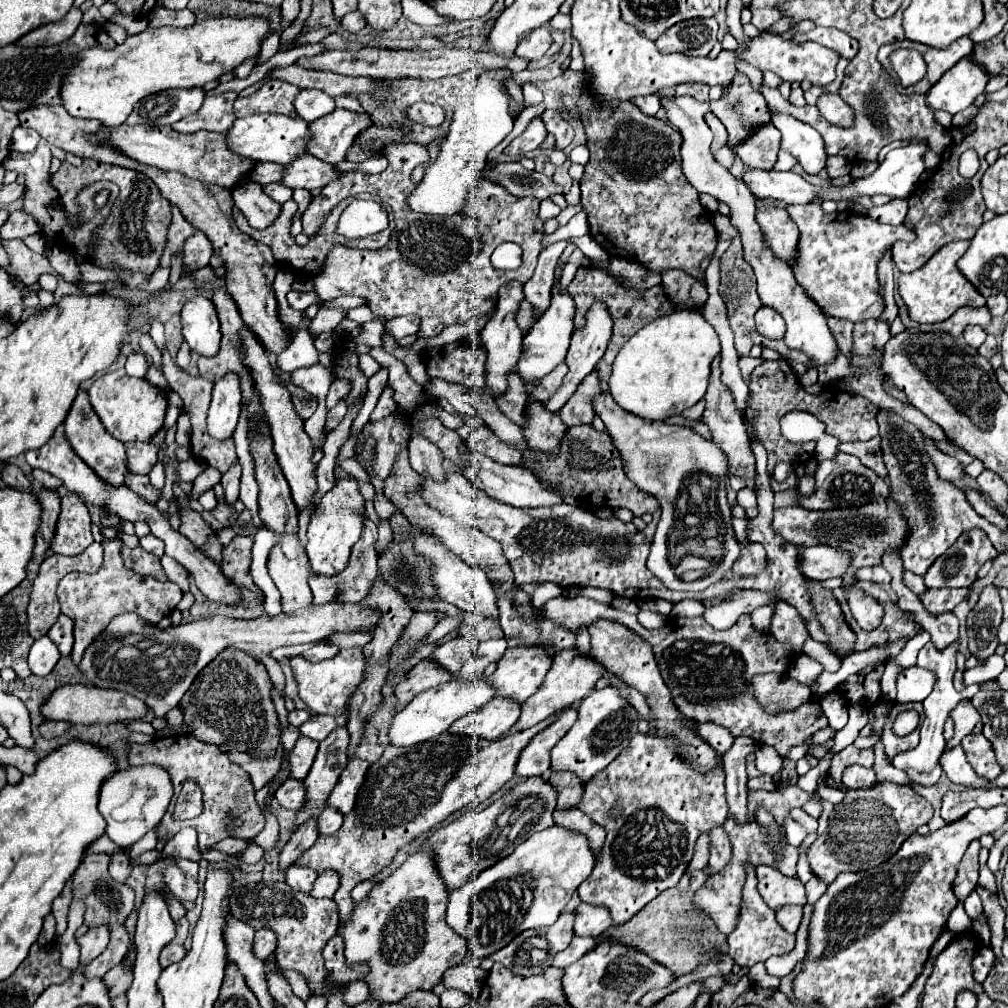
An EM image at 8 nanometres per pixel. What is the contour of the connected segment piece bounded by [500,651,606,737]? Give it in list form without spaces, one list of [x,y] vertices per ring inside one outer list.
[[[560,651],[560,653],[554,657],[552,667],[550,667],[550,671],[546,673],[546,679],[544,679],[544,683],[540,685],[540,689],[538,689],[532,697],[528,697],[528,699],[524,701],[524,705],[522,705],[522,715],[520,715],[520,719],[516,721],[516,725],[512,727],[512,731],[508,731],[508,733],[504,733],[504,735],[500,735],[500,737],[508,737],[508,735],[512,735],[512,733],[516,733],[516,731],[528,729],[528,727],[532,727],[532,725],[544,721],[546,717],[556,715],[556,713],[562,711],[562,709],[572,707],[572,705],[578,703],[582,697],[586,697],[586,695],[590,695],[590,693],[594,691],[594,685],[596,685],[596,681],[602,677],[604,671],[606,671],[604,665],[586,659],[586,657],[582,657],[580,653],[576,653],[576,651]]]

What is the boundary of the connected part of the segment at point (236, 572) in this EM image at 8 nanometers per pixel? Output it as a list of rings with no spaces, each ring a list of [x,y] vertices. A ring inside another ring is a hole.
[[[236,537],[232,539],[230,545],[224,547],[224,575],[228,579],[234,579],[236,583],[242,583],[250,591],[262,595],[262,591],[254,585],[252,575],[250,575],[250,561],[252,561],[252,539],[250,537]]]

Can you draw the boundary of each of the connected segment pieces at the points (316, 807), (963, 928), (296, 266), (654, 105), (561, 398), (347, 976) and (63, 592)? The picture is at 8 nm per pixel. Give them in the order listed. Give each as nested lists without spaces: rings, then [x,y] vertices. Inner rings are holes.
[[[336,727],[324,741],[320,741],[314,765],[304,779],[306,801],[296,813],[296,827],[312,819],[312,815],[322,813],[332,787],[338,783],[338,777],[348,763],[348,743],[350,735],[346,727]]]
[[[958,903],[956,909],[950,913],[950,917],[948,917],[948,931],[952,935],[970,933],[970,929],[968,929],[968,915],[964,911],[963,903]]]
[[[290,199],[290,201],[286,201],[284,205],[282,205],[282,213],[280,213],[280,217],[274,221],[274,225],[270,225],[268,229],[264,229],[264,231],[258,231],[258,229],[252,229],[250,225],[248,225],[248,221],[244,219],[244,215],[242,215],[242,211],[240,209],[236,209],[234,207],[234,221],[236,221],[236,225],[238,225],[238,229],[242,231],[242,233],[246,233],[246,235],[250,235],[252,239],[258,239],[258,241],[262,241],[262,243],[266,243],[270,249],[272,249],[272,253],[274,253],[274,259],[276,259],[276,263],[280,265],[280,267],[284,267],[284,265],[288,265],[292,271],[302,271],[304,275],[310,275],[310,277],[314,277],[314,275],[318,275],[320,271],[324,271],[324,259],[328,257],[328,251],[332,249],[332,247],[310,247],[310,243],[308,245],[298,245],[296,241],[294,241],[294,237],[290,235],[290,225],[292,225],[292,217],[296,215],[296,211],[298,211],[298,205],[296,205],[296,201],[294,199]]]
[[[648,95],[648,97],[636,97],[634,103],[638,105],[638,109],[644,113],[644,115],[650,115],[650,117],[656,117],[658,109],[660,109],[660,101],[656,95]]]
[[[594,303],[590,307],[590,311],[586,313],[586,327],[582,329],[576,329],[574,335],[572,335],[572,341],[570,341],[570,349],[568,349],[568,355],[566,355],[566,365],[568,365],[568,373],[560,385],[560,389],[556,391],[556,395],[552,395],[552,399],[544,401],[544,407],[548,407],[548,411],[560,411],[564,407],[564,403],[570,399],[570,395],[578,389],[578,385],[582,383],[582,379],[586,375],[590,375],[596,367],[596,363],[602,359],[606,347],[608,347],[608,341],[612,337],[612,317],[608,313],[608,309],[604,307],[604,303]]]
[[[340,934],[332,937],[323,949],[322,956],[327,969],[326,980],[330,986],[337,984],[344,985],[350,981],[364,979],[369,971],[367,963],[356,963],[346,965],[344,957],[344,942]]]
[[[104,539],[102,547],[104,547],[104,563],[98,573],[94,575],[68,573],[58,585],[58,601],[60,601],[62,613],[74,621],[72,661],[76,667],[80,665],[80,659],[88,643],[92,643],[92,639],[96,639],[96,635],[100,635],[100,631],[104,631],[104,627],[108,627],[108,623],[116,615],[132,611],[140,615],[144,621],[156,625],[160,619],[168,617],[178,605],[178,601],[182,599],[180,587],[176,583],[170,583],[170,581],[162,583],[162,581],[156,581],[154,577],[144,577],[126,569],[120,557],[120,547],[122,547],[120,539],[114,539],[114,541]]]

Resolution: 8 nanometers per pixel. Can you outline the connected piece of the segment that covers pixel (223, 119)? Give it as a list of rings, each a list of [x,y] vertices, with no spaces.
[[[232,91],[208,97],[200,113],[194,113],[182,119],[182,133],[196,133],[200,129],[226,133],[236,119],[232,113],[232,103],[236,97],[238,93],[232,93]]]

